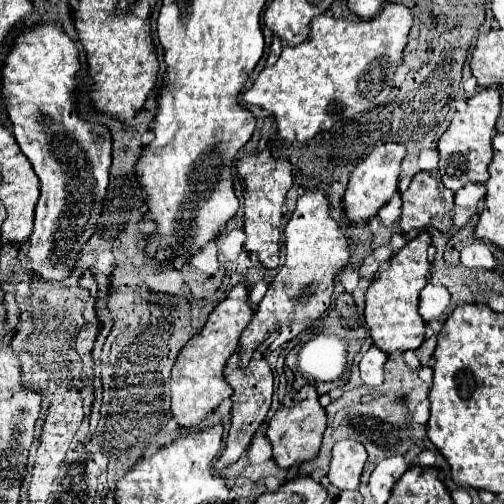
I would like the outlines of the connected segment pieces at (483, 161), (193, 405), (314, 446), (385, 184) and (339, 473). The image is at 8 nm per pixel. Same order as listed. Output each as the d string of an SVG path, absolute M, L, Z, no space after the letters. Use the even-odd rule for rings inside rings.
M496 88L480 90L476 96L468 100L468 108L464 112L454 114L448 130L442 134L438 142L440 174L442 184L446 188L456 192L468 182L488 180L488 164L492 162L492 136L498 116L500 116L500 94Z
M238 284L226 300L222 300L210 314L206 326L182 348L176 366L172 368L172 418L180 428L198 426L208 412L220 406L224 398L232 396L232 388L224 380L226 360L236 352L242 330L252 320L254 312L248 304L248 290L244 284Z
M306 384L294 398L290 408L280 408L276 416L268 422L268 440L272 442L272 458L280 468L290 468L294 464L308 462L320 452L320 442L322 434L326 430L326 412L318 402L316 388Z
M382 144L372 150L370 156L366 156L350 174L350 182L344 194L346 204L346 218L350 222L368 222L372 216L378 214L378 210L394 196L398 190L398 178L400 178L400 162L406 154L406 148L402 144Z
M340 440L332 450L328 480L340 490L356 490L366 462L366 450L356 440Z

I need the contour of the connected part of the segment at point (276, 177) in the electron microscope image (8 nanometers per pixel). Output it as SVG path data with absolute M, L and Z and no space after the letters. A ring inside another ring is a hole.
M262 150L248 158L240 158L236 162L236 174L244 180L244 250L248 254L256 254L264 268L276 268L280 254L282 206L286 192L292 188L290 162L286 158L274 160L268 150Z

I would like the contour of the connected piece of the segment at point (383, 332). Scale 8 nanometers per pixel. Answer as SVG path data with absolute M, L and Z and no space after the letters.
M420 232L414 240L410 240L398 254L394 254L388 262L388 268L378 272L372 286L366 292L366 326L370 330L372 342L384 354L392 354L396 350L416 350L424 342L424 320L418 314L418 296L420 290L428 282L430 262L426 258L426 250L430 246L430 234Z

